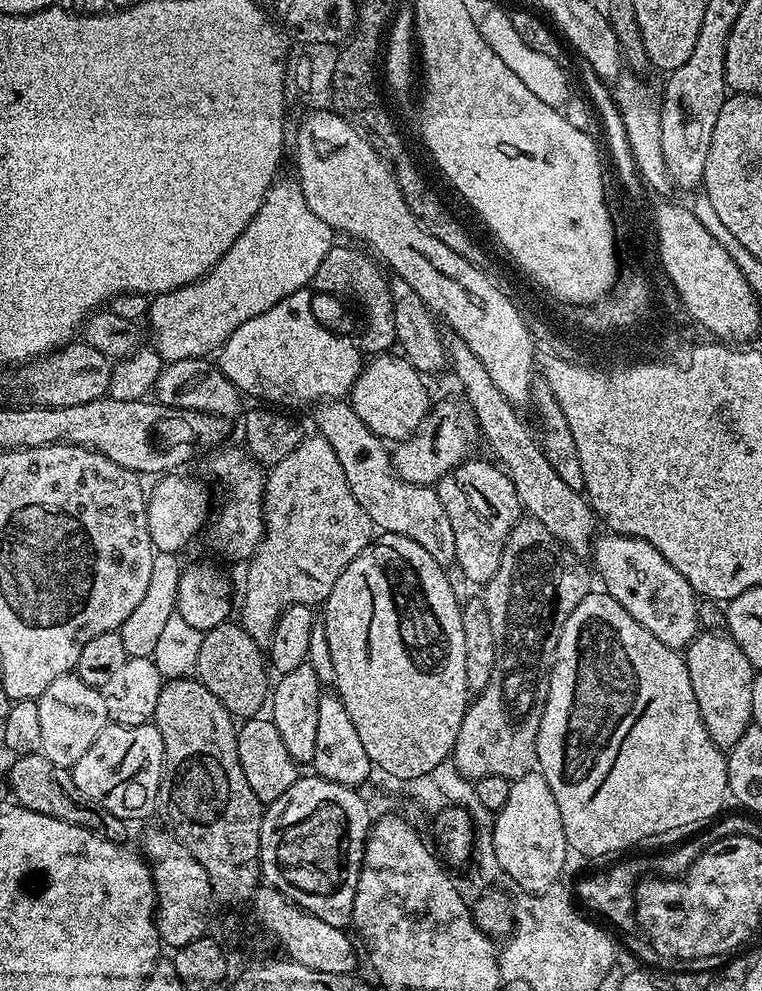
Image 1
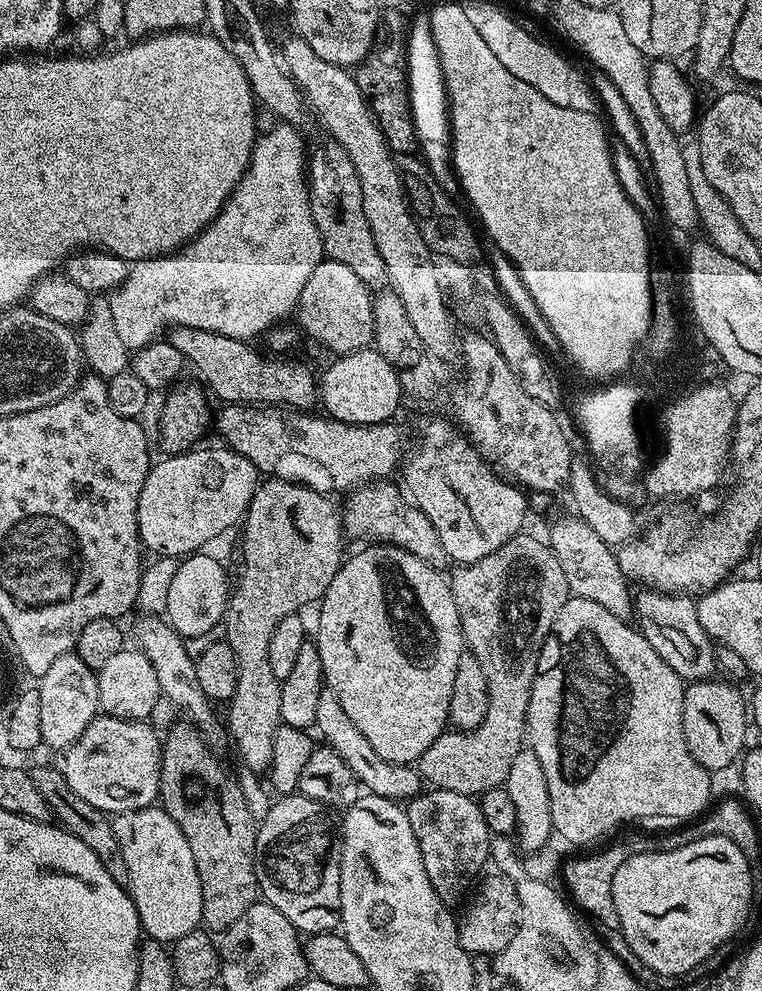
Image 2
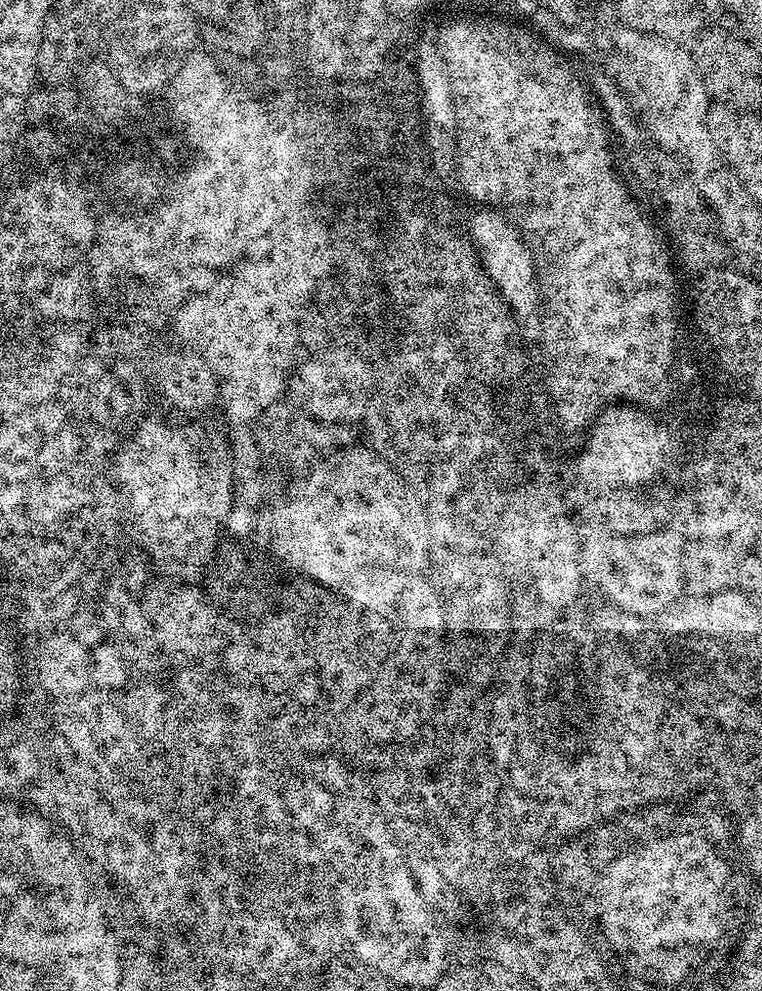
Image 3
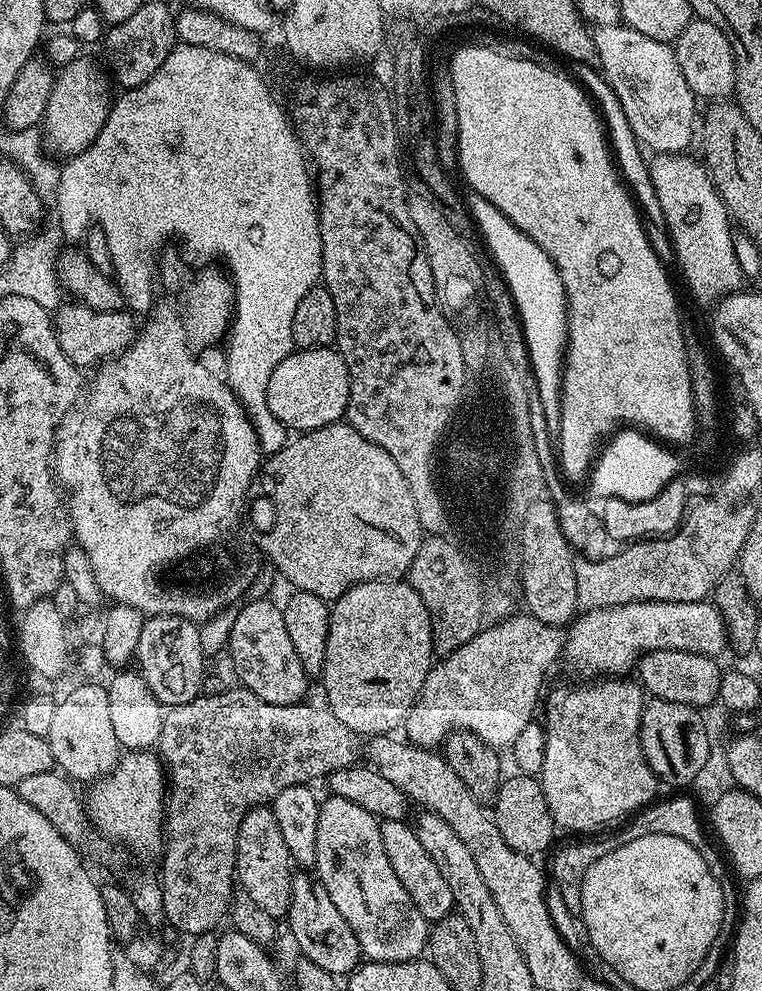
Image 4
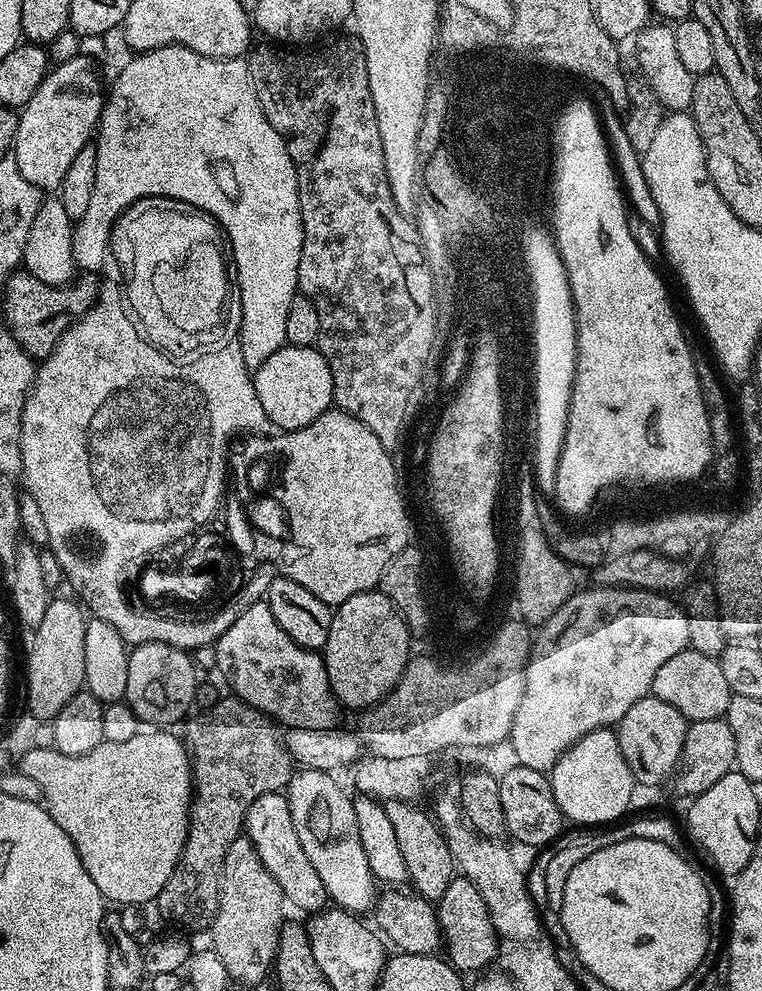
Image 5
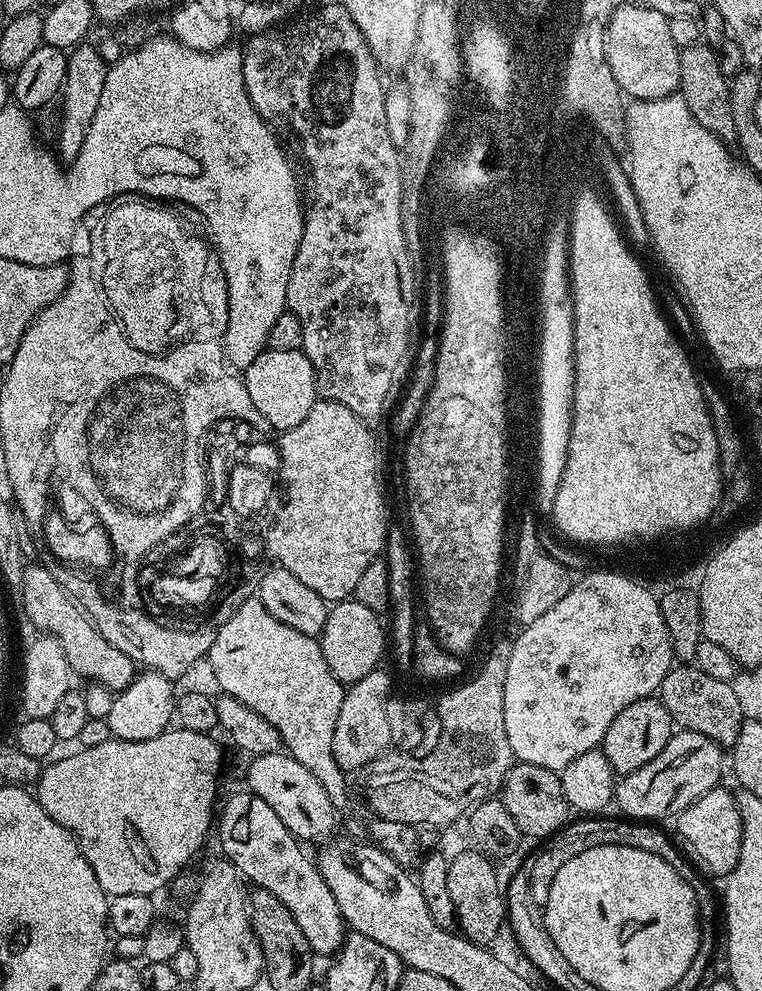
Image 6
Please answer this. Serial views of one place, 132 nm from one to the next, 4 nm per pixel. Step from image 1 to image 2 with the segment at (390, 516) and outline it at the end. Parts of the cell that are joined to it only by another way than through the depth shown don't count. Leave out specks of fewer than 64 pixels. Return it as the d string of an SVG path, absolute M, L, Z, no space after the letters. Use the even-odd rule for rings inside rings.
M176 326L167 333L166 339L174 346L174 350L183 354L191 367L192 364L196 367L197 374L205 380L200 379L206 385L207 391L224 400L220 402L225 405L283 406L289 410L312 410L317 407L317 373L312 373L306 365L299 364L296 360L263 356L252 349L251 343L201 328Z

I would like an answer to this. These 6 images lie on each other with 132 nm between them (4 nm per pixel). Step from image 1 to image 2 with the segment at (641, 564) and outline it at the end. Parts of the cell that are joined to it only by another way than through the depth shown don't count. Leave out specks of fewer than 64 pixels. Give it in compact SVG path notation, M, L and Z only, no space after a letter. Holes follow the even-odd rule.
M640 590L634 596L634 620L641 634L654 646L658 658L685 682L706 680L717 675L714 642L698 622L696 600L688 594Z

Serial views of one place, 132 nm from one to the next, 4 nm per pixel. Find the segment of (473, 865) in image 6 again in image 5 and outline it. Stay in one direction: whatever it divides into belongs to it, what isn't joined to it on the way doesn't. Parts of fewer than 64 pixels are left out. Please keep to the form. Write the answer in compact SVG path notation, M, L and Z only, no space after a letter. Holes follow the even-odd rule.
M461 874L453 876L450 886L446 886L446 894L435 905L436 917L440 923L442 948L446 959L457 972L480 974L491 965L491 960L496 956L496 920L490 914L482 894L478 894L478 887Z

